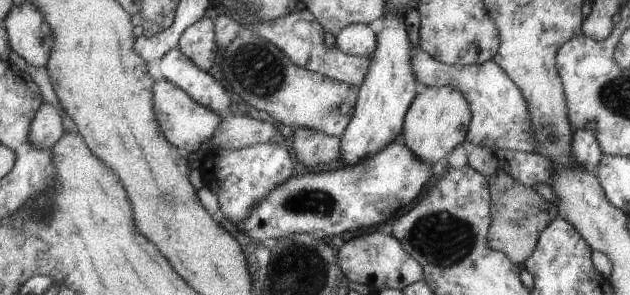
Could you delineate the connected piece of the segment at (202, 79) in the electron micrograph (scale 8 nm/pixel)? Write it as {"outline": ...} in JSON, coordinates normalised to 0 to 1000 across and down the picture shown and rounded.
{"outline":[[[283,153],[267,166],[251,214],[254,251],[263,275],[289,302],[310,349],[337,369],[349,390],[362,386],[368,315],[321,234],[311,231],[284,173]]]}

